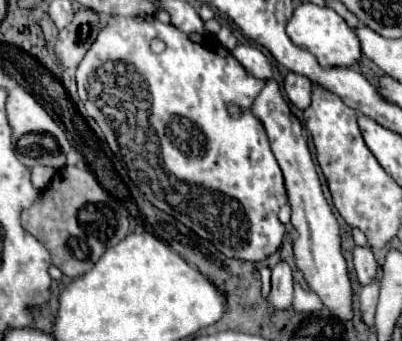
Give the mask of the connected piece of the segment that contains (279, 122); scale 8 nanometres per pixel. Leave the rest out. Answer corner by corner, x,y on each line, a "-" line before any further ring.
268,79
260,95
254,99
252,113
262,121
266,135
270,139
270,147
274,157
278,159
278,165
284,173
284,183
288,191
288,199
292,205
292,225
298,231
298,237
294,241
294,257
304,273
306,283
322,303
330,309
334,317
340,321
352,321
352,293
350,293
350,281
348,281
348,267
346,259
340,253
340,227
336,223
336,217
324,199
316,167
312,163
308,143
304,137
304,127
298,121
298,117
290,111
286,99
282,97
282,91
274,79

